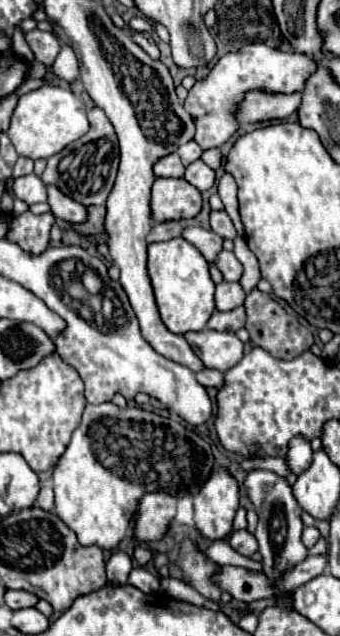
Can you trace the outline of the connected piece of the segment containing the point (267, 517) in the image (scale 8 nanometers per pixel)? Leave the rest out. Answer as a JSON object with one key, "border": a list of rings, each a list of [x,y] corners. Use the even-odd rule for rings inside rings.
{"border":[[[250,470],[246,474],[244,480],[246,492],[250,502],[254,504],[254,510],[258,514],[258,528],[254,532],[256,540],[258,540],[258,550],[262,554],[262,564],[264,564],[264,572],[268,576],[282,576],[282,572],[286,568],[290,568],[290,564],[298,564],[298,560],[304,560],[308,550],[302,544],[302,518],[300,514],[296,514],[298,502],[294,498],[292,486],[288,484],[286,478],[278,476],[272,470]]]}

